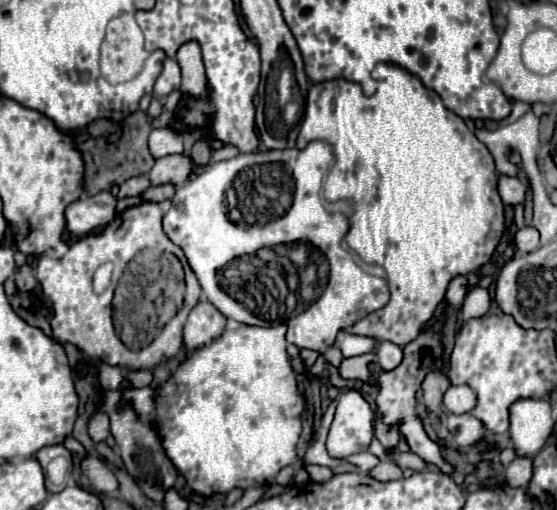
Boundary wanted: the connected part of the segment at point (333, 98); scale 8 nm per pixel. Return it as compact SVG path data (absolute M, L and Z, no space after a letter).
M379 62L373 74L387 74L387 78L379 80L375 94L371 96L365 96L357 82L345 78L311 82L297 148L303 150L313 140L331 144L335 162L325 178L325 200L351 202L351 210L355 212L349 214L349 230L345 234L347 248L355 250L365 264L381 266L387 272L391 292L387 306L353 324L349 332L379 342L389 340L403 348L425 330L425 324L445 300L449 282L455 276L477 272L491 260L505 230L505 212L497 192L493 156L465 126L463 118L447 110L439 94L427 90L415 74L397 64Z

